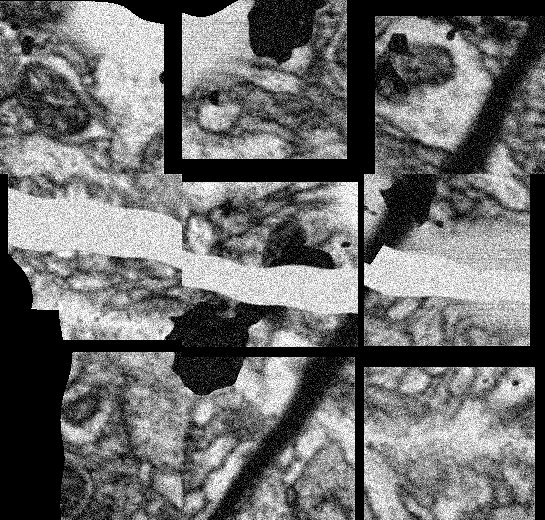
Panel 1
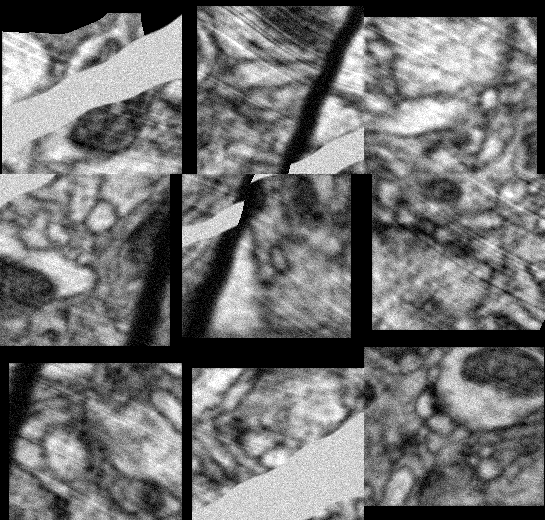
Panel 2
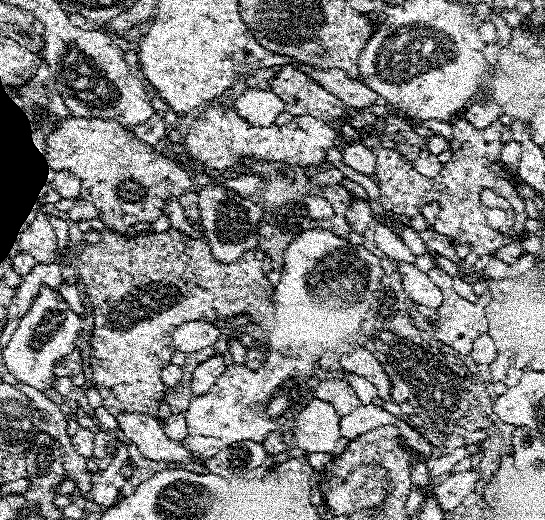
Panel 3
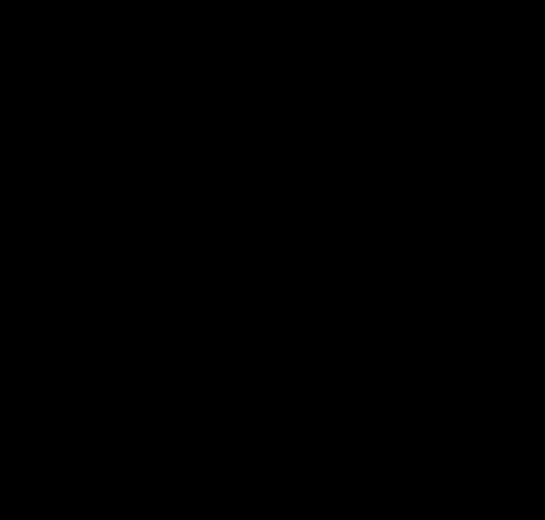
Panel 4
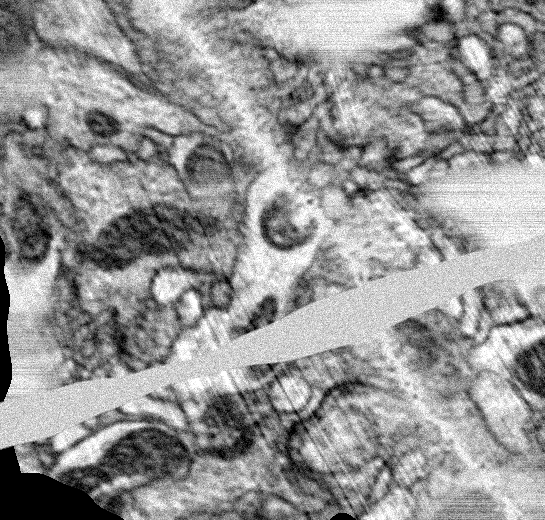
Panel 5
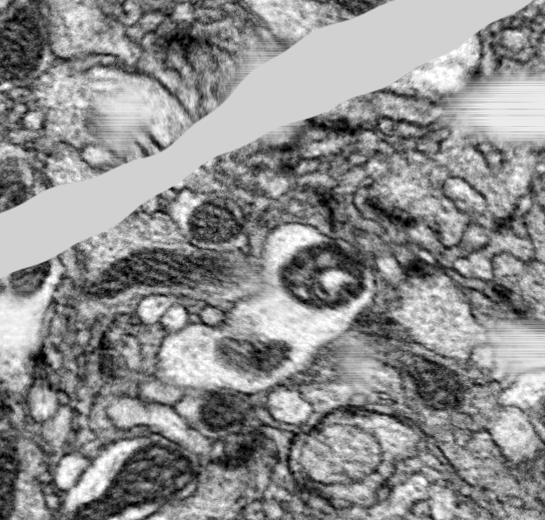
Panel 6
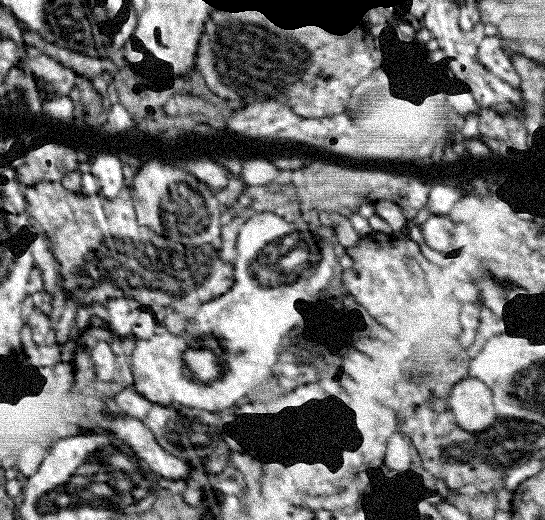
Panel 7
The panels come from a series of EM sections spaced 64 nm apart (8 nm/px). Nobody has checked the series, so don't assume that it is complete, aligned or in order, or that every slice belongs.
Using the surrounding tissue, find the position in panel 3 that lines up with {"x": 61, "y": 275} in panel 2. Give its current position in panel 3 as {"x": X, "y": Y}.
{"x": 524, "y": 401}

